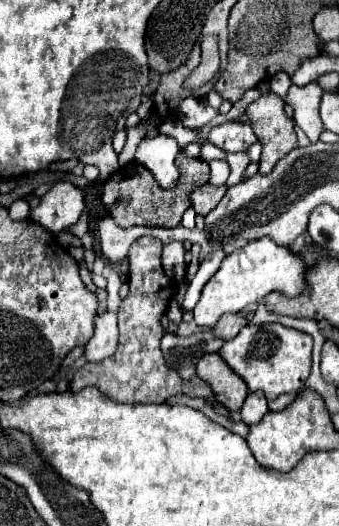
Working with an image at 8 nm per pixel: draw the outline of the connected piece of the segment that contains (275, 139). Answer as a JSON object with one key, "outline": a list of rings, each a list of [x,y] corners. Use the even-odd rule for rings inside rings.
{"outline":[[[266,93],[266,95],[260,97],[258,101],[254,101],[254,103],[248,107],[246,113],[248,113],[250,119],[254,121],[254,123],[252,123],[252,129],[254,129],[256,137],[258,137],[260,143],[262,143],[260,173],[266,175],[266,173],[270,173],[270,171],[274,169],[274,165],[278,163],[278,159],[282,159],[282,155],[290,153],[292,149],[298,147],[298,143],[296,143],[296,133],[294,133],[294,123],[292,123],[290,117],[286,117],[282,99],[280,99],[278,95],[274,95],[274,93]]]}

